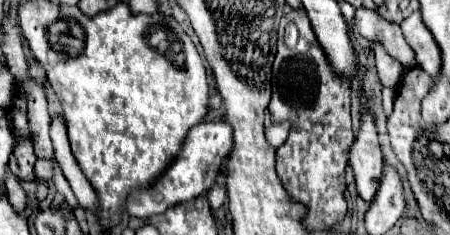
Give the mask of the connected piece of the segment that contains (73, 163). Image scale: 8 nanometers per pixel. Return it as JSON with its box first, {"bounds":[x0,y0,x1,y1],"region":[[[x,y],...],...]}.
{"bounds":[51,116,99,216],"region":[[[55,116],[51,120],[51,140],[53,140],[53,148],[55,148],[55,158],[63,170],[63,176],[69,182],[79,206],[83,210],[91,210],[99,216],[97,192],[95,192],[95,188],[91,188],[91,182],[87,180],[87,176],[83,176],[83,170],[79,168],[79,164],[71,152],[67,126],[61,116]]]}

